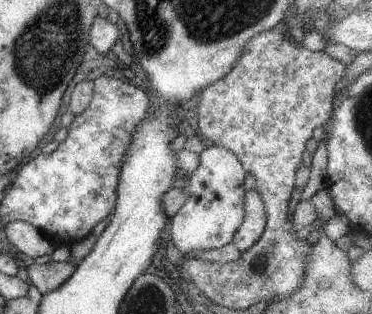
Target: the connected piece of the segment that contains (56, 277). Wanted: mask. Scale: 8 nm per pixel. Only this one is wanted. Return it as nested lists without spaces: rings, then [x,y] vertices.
[[[50,260],[43,265],[31,264],[27,267],[28,283],[34,285],[39,293],[48,293],[64,283],[73,272],[74,267],[65,262]]]

